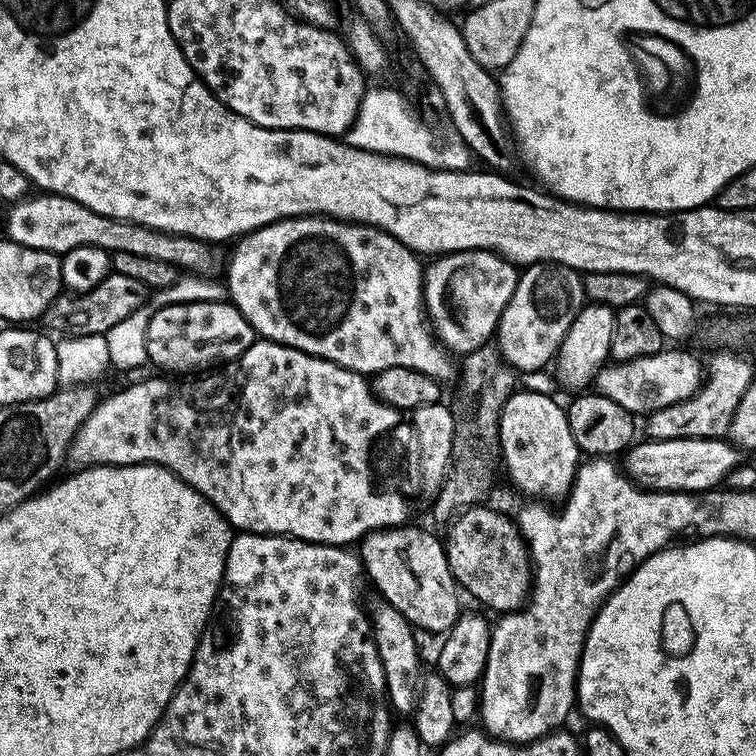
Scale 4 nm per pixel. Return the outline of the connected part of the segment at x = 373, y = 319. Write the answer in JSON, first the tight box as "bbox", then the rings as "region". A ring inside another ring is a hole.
{"bbox":[226,216,453,382],"region":[[[291,216],[289,220],[276,220],[272,224],[257,228],[254,232],[245,232],[235,241],[234,247],[236,249],[233,250],[232,256],[230,252],[226,260],[226,273],[228,272],[226,296],[230,303],[244,315],[246,322],[250,322],[257,337],[297,348],[311,356],[320,356],[323,360],[329,360],[338,366],[361,374],[375,374],[382,370],[390,370],[390,366],[406,366],[422,374],[430,374],[435,380],[441,382],[447,382],[451,378],[453,357],[448,349],[436,339],[426,315],[422,264],[416,261],[419,260],[417,253],[410,251],[389,232],[372,228],[369,224],[353,224],[347,220],[333,220],[327,216]]]}

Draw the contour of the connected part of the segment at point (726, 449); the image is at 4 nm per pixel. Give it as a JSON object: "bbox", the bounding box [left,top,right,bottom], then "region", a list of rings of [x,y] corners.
{"bbox":[622,438,741,492],"region":[[[670,438],[633,443],[622,460],[629,476],[642,488],[657,492],[710,492],[719,489],[736,468],[741,466],[741,453],[727,439]]]}

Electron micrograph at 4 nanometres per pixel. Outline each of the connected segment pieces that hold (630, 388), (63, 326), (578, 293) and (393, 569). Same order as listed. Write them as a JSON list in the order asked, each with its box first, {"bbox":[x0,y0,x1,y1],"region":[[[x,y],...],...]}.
[{"bbox":[596,352,702,414],"region":[[[655,352],[653,356],[639,356],[633,360],[612,362],[596,375],[597,393],[620,403],[630,413],[651,414],[666,406],[674,406],[697,392],[702,383],[702,360],[688,352]]]},{"bbox":[46,272,150,336],"region":[[[112,272],[94,290],[79,294],[61,294],[48,307],[46,321],[53,333],[66,336],[103,336],[110,326],[118,326],[122,318],[130,318],[134,310],[145,307],[150,300],[150,289],[135,278],[126,278],[126,274]]]},{"bbox":[498,264,586,370],"region":[[[529,264],[520,272],[520,281],[516,283],[514,294],[506,306],[506,310],[500,319],[498,329],[498,347],[511,367],[517,370],[523,368],[544,368],[553,363],[556,353],[560,350],[560,344],[566,338],[574,318],[586,303],[584,295],[584,281],[581,273],[573,268],[567,268],[565,264]]]},{"bbox":[358,526,462,634],"region":[[[401,526],[369,532],[358,544],[358,555],[372,584],[381,592],[383,603],[403,614],[417,629],[446,634],[460,617],[462,589],[448,565],[445,545],[424,528]]]}]

